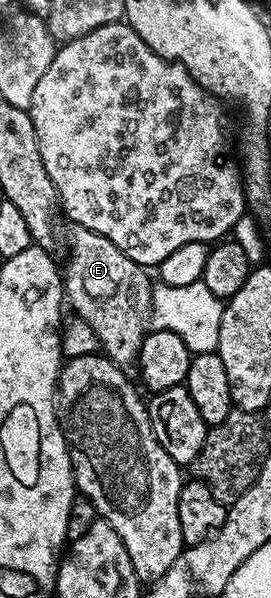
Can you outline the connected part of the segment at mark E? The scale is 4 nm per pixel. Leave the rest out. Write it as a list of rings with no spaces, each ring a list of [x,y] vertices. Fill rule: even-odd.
[[[76,226],[70,227],[67,232],[67,252],[69,261],[63,264],[63,292],[67,297],[67,304],[74,308],[76,319],[87,322],[97,336],[100,351],[108,356],[120,368],[128,369],[129,364],[138,363],[141,347],[145,341],[145,333],[150,331],[153,314],[153,289],[149,284],[149,276],[142,265],[137,264],[115,242],[103,238],[103,234],[95,234],[95,230],[87,230]]]

